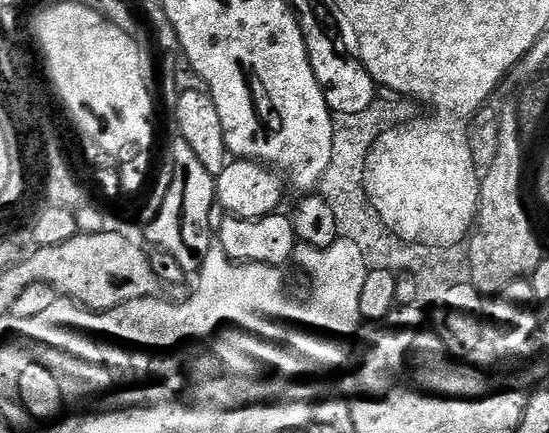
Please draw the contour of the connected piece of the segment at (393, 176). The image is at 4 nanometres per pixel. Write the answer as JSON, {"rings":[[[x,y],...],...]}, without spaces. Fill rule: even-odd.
{"rings":[[[434,114],[431,118],[417,116],[385,132],[368,152],[364,188],[372,208],[400,241],[444,246],[465,243],[478,219],[482,195],[482,179],[473,160],[468,123],[458,114]]]}

